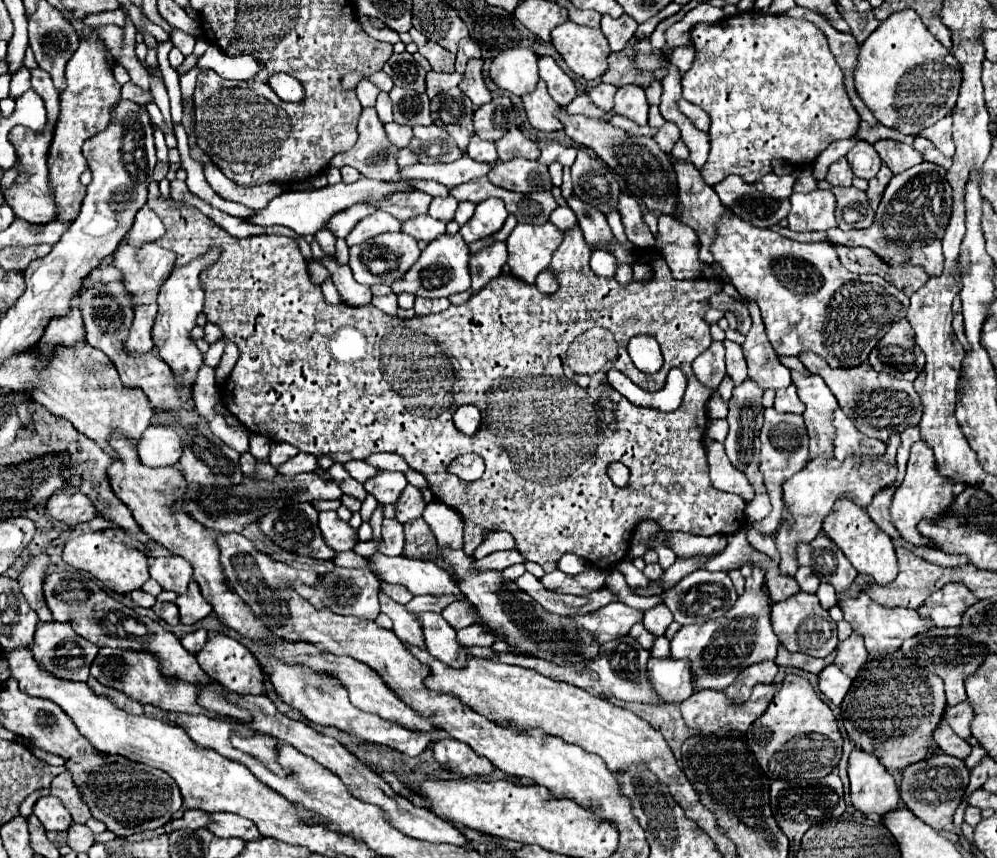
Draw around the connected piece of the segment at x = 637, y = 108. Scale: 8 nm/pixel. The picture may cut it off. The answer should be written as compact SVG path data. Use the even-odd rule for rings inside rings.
M623 86L623 88L617 90L615 106L613 106L615 114L633 120L639 126L645 126L647 124L647 110L649 110L649 102L645 98L643 88Z

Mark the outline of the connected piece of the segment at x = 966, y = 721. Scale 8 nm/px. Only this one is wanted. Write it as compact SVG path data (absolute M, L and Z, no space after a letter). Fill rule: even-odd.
M969 700L957 704L957 706L951 706L949 708L949 726L963 738L967 740L971 736L971 722L975 718L975 710L973 710L973 704Z

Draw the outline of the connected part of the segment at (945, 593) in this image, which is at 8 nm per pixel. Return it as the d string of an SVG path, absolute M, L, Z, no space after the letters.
M945 584L941 590L929 594L925 606L919 606L917 612L923 618L931 618L939 628L959 626L963 612L975 602L977 598L963 584Z

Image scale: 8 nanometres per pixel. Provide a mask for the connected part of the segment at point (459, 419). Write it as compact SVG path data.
M463 404L453 412L453 422L457 424L457 430L461 430L461 434L471 436L479 430L481 426L481 414L477 410L477 406L473 404Z

